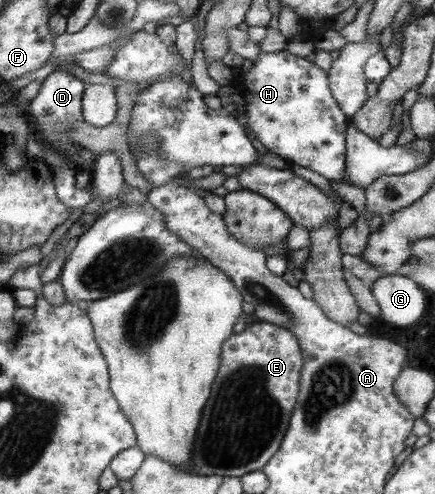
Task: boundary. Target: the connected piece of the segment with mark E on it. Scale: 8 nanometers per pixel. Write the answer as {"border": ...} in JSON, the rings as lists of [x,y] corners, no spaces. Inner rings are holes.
{"border":[[[257,321],[224,343],[223,360],[196,432],[192,458],[180,470],[189,474],[222,477],[247,475],[267,466],[287,435],[300,395],[304,353],[296,333]]]}

